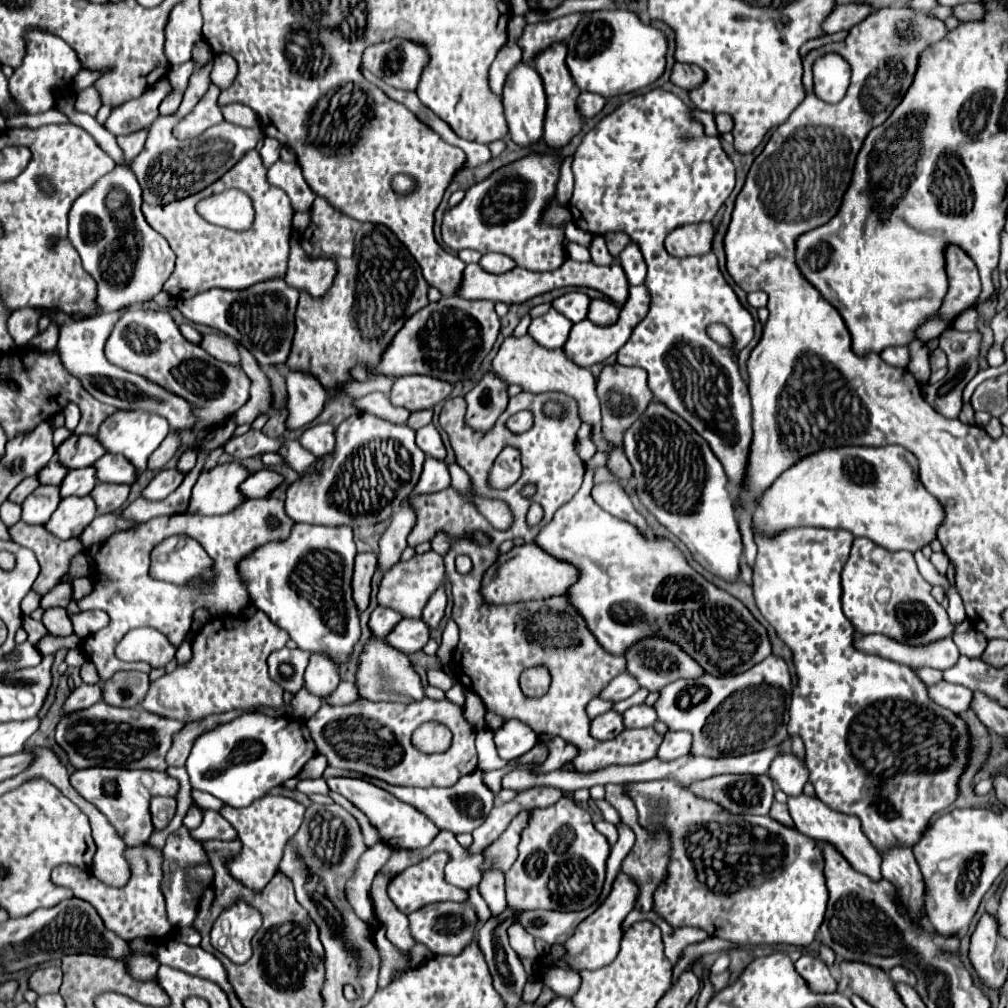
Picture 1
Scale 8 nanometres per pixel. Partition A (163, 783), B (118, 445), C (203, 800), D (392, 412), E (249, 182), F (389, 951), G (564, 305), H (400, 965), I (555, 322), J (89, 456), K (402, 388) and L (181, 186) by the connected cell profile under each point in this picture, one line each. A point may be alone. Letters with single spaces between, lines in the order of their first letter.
A
B
C
D
E
F H
G
I
J
K
L

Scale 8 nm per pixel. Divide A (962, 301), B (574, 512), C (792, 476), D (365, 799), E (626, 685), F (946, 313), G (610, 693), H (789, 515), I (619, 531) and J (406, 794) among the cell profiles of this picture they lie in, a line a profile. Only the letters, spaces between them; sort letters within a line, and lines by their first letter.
A F
B I
C H
D
E G
J

